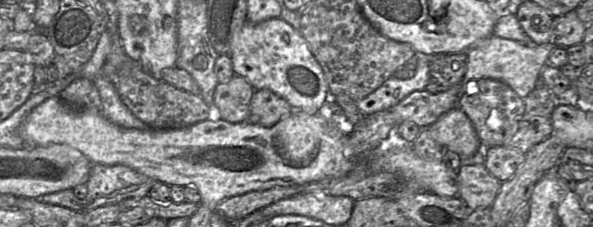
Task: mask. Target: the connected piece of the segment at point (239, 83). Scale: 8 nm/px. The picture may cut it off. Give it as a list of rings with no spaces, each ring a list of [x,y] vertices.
[[[234,74],[228,81],[216,85],[212,110],[231,123],[246,121],[254,91],[247,79]]]

